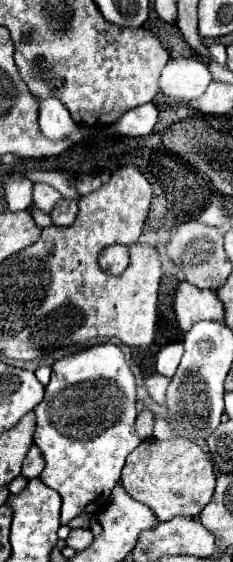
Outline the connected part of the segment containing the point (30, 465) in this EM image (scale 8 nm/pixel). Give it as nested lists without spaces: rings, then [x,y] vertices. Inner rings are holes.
[[[32,445],[32,449],[28,451],[26,459],[24,459],[24,465],[22,465],[22,475],[26,479],[32,479],[32,477],[38,477],[44,469],[44,457],[40,455],[40,449],[36,445]]]

